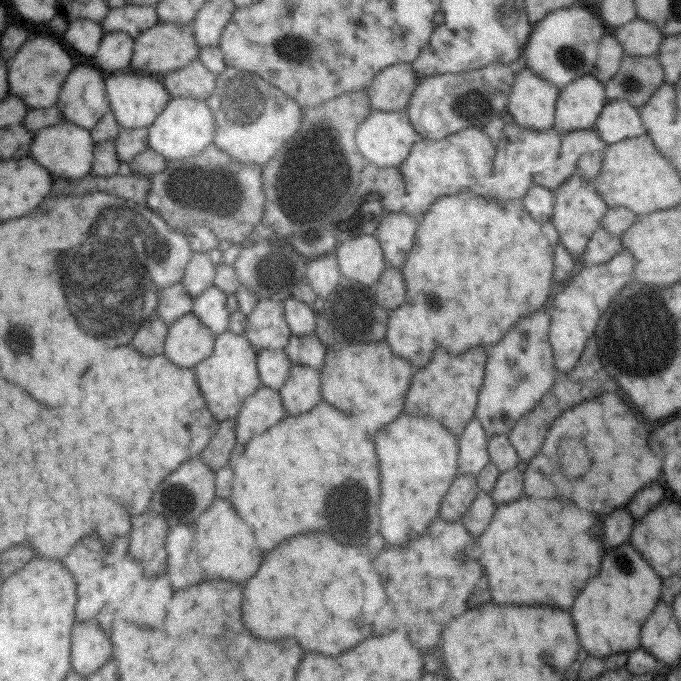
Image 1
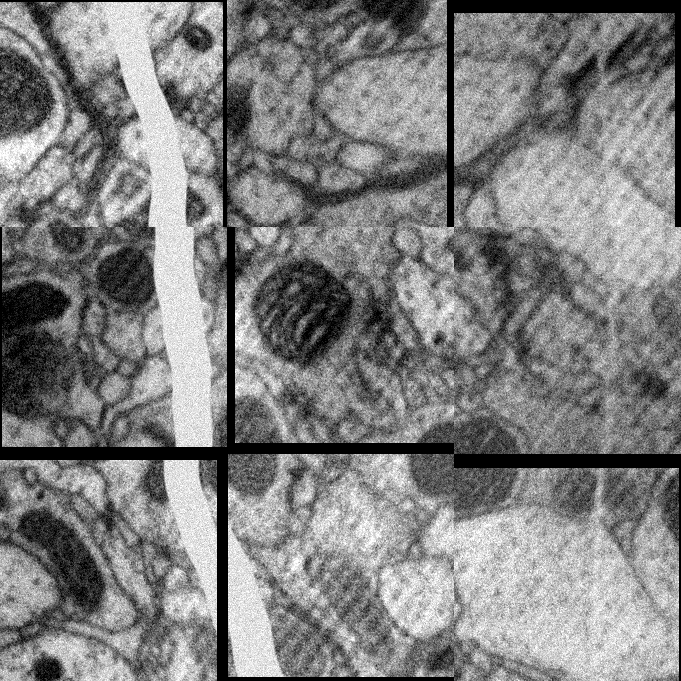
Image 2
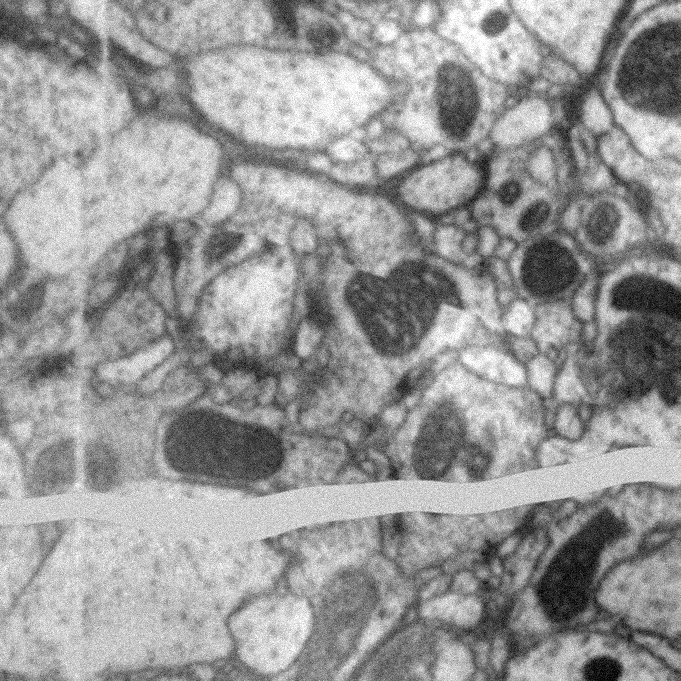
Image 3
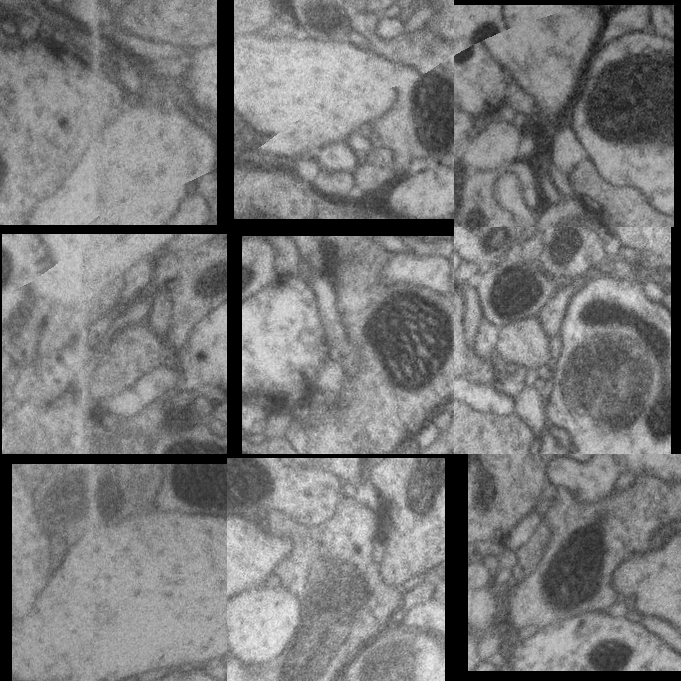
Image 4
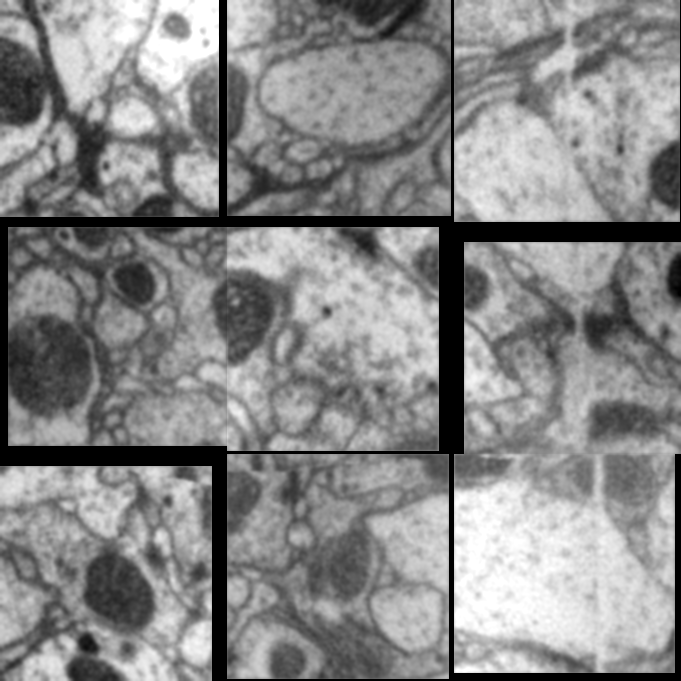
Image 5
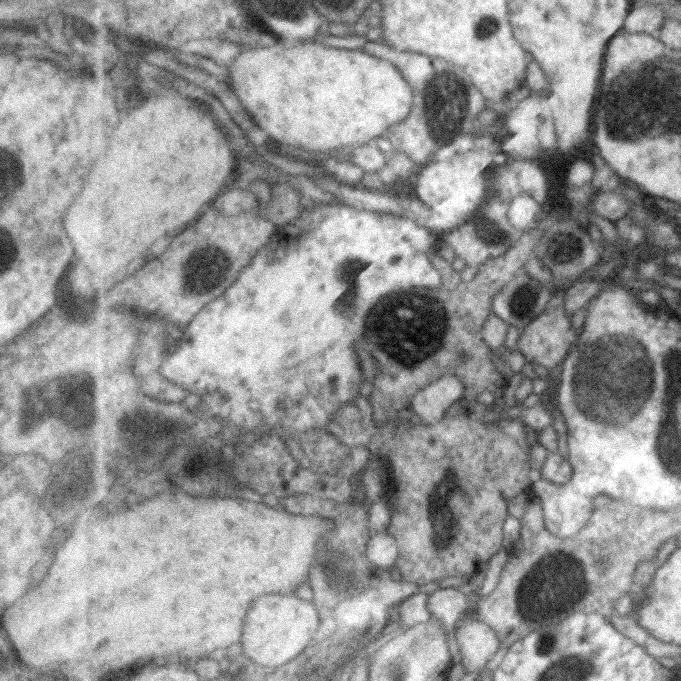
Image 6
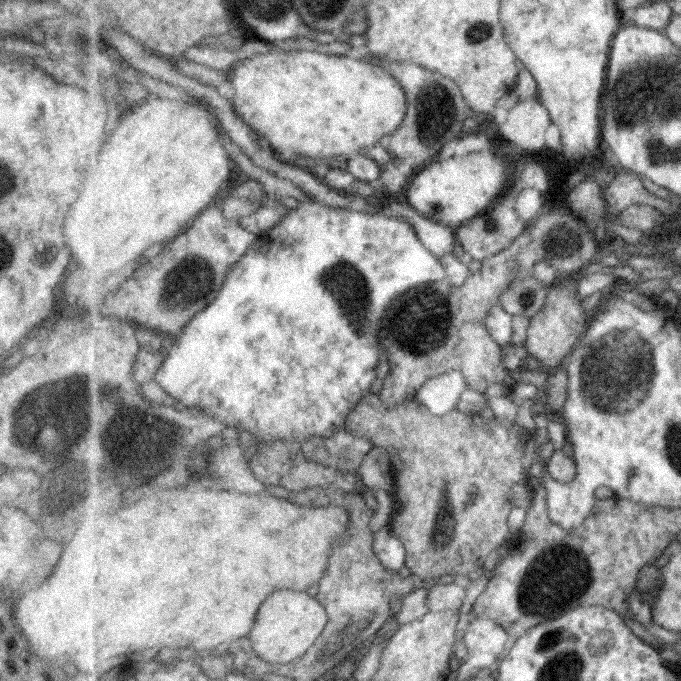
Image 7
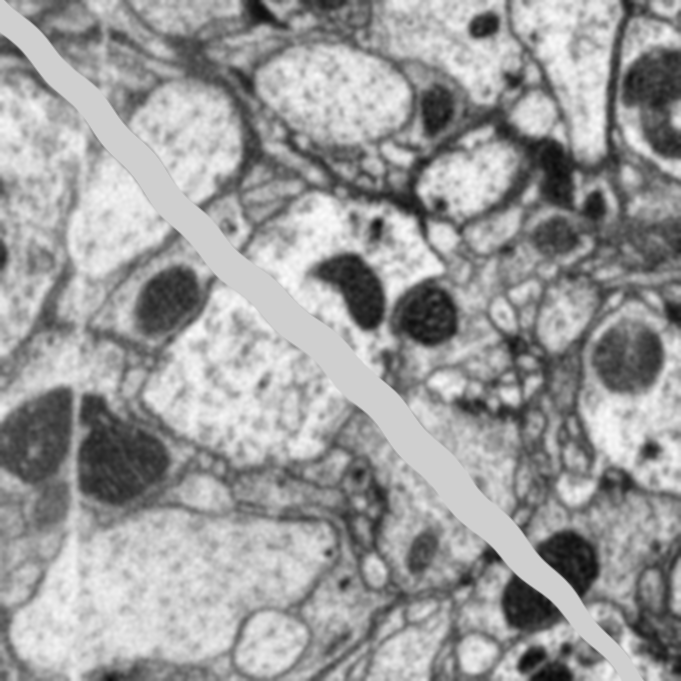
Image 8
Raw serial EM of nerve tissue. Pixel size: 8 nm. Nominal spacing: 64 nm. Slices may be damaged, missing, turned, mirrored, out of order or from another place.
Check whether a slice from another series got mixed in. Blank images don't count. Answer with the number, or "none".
1

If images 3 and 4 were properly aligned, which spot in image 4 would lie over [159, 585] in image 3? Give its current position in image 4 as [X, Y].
[169, 586]

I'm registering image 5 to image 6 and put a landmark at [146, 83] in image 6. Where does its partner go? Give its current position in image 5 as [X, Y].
[523, 85]

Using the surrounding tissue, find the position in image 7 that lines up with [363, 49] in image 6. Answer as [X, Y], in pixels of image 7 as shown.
[355, 56]

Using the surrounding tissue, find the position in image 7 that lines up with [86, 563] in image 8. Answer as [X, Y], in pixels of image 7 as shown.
[102, 547]

